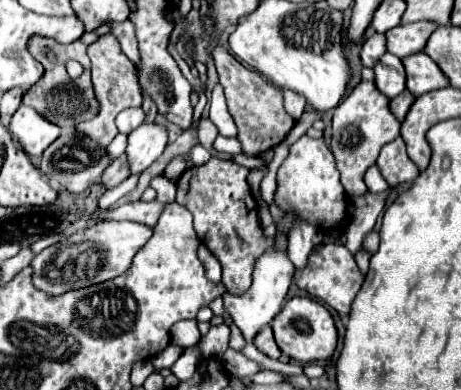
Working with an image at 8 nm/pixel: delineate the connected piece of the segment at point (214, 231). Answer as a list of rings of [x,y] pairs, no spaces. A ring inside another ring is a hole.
[[[209,159],[201,167],[187,169],[176,184],[176,202],[195,215],[195,233],[223,267],[223,285],[231,295],[241,295],[251,285],[255,259],[273,243],[263,239],[257,221],[257,201],[247,185],[249,169],[225,159]]]

